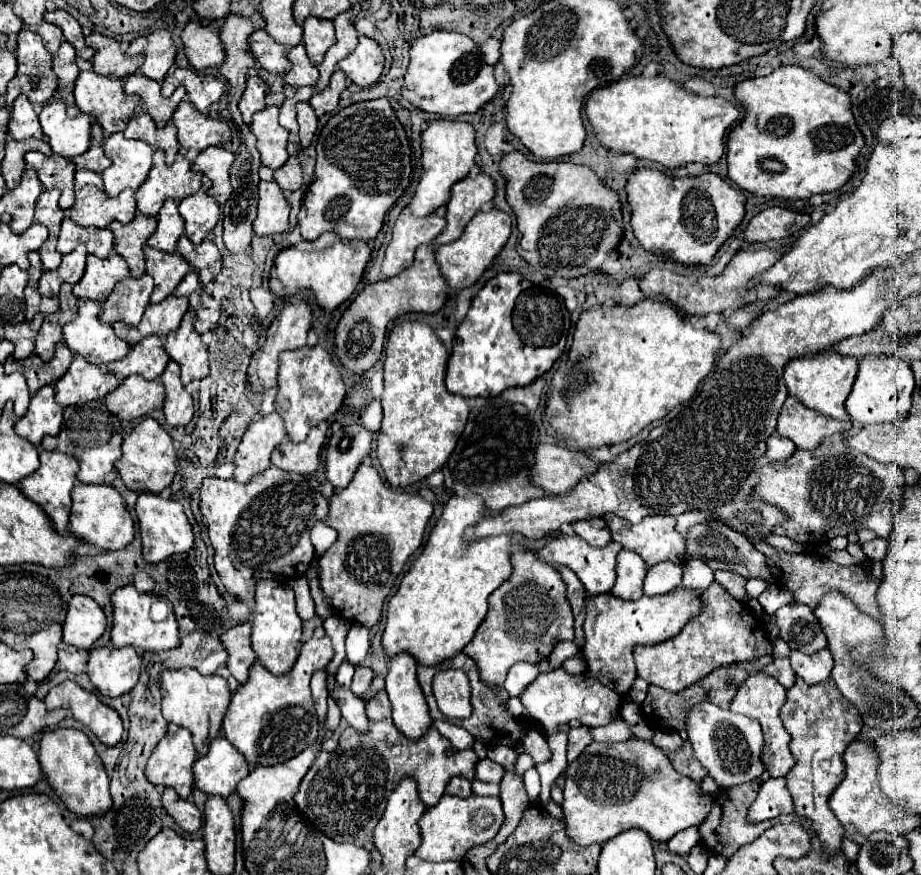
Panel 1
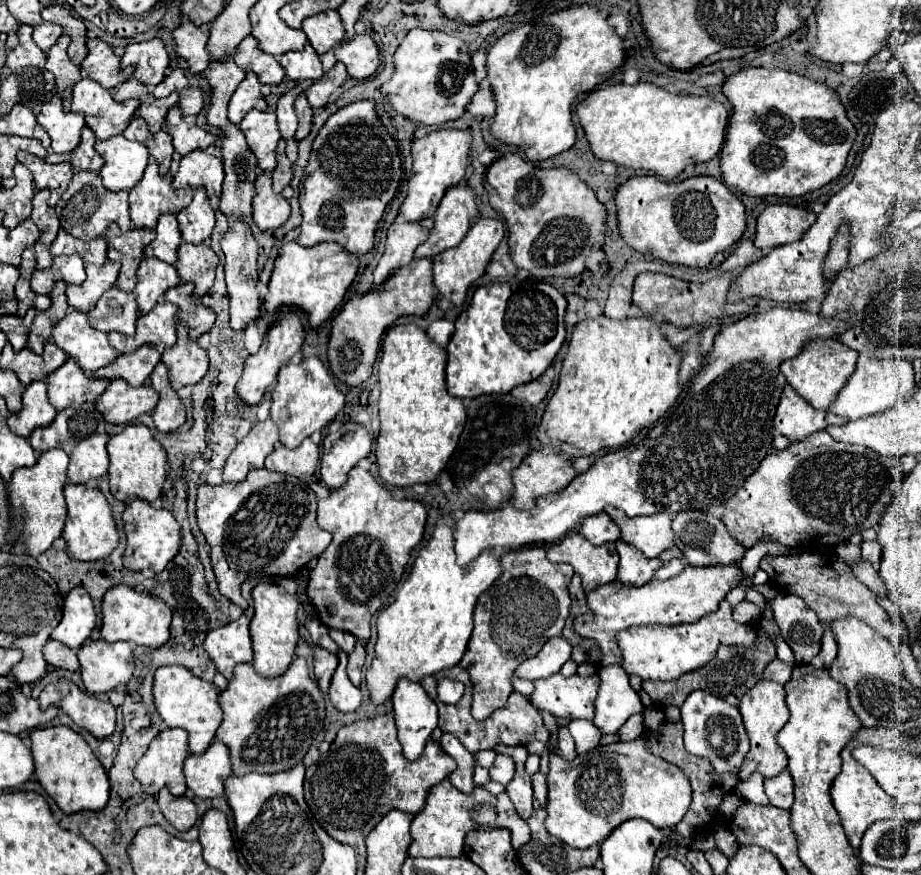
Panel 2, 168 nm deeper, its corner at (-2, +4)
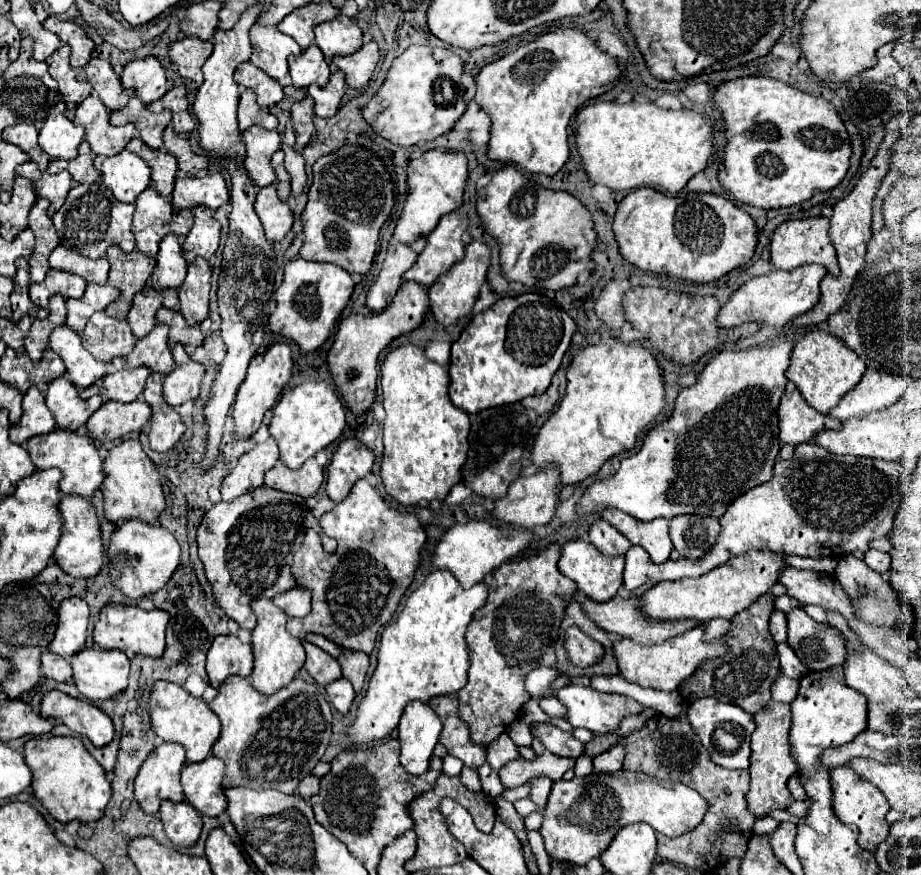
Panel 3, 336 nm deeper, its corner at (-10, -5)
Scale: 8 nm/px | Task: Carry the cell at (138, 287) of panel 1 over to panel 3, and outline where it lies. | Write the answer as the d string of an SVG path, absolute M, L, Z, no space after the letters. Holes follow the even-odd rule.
M95 312L91 316L81 338L83 344L87 344L85 348L103 362L111 362L115 356L127 356L137 342L127 320L111 320L105 312Z

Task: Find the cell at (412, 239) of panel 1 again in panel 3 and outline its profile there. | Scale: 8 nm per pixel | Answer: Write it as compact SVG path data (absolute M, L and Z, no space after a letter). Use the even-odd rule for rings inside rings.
M403 242L389 244L383 270L379 272L377 282L371 286L367 294L367 306L371 312L381 312L391 304L393 296L403 284L403 274L415 264L417 256L419 254L411 248L411 244L403 244Z

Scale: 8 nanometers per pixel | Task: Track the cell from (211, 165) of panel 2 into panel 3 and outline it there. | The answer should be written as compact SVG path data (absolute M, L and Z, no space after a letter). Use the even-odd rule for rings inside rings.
M211 172L205 176L183 176L175 180L173 190L173 208L195 208L207 206L217 210L229 200L229 188L225 178L219 172Z

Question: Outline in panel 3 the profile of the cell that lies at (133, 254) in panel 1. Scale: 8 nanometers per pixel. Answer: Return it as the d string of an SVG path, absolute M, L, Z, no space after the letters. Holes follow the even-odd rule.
M117 244L107 248L107 256L111 262L109 270L109 284L117 286L121 290L119 298L107 306L107 314L113 318L125 318L131 304L133 296L145 286L147 278L151 276L155 268L155 258L147 256L139 250L133 252L123 252Z

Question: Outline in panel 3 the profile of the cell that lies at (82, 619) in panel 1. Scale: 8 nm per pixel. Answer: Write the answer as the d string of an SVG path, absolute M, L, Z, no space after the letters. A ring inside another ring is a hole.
M67 598L61 602L59 608L59 622L57 622L57 632L55 640L51 642L49 650L63 656L71 658L77 652L85 648L87 640L87 628L89 628L89 606L85 600Z

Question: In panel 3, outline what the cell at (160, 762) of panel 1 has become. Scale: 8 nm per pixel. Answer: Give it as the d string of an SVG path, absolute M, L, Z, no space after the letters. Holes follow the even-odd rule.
M163 742L143 762L135 778L135 798L141 810L157 814L163 800L183 802L181 770L185 766L185 748L181 744Z

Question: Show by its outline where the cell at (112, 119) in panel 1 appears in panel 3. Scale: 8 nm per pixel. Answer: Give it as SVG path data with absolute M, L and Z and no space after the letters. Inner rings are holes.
M87 96L75 114L75 124L85 126L85 140L91 144L91 150L101 156L115 156L121 152L127 142L137 134L135 124L111 126L111 112L97 96Z

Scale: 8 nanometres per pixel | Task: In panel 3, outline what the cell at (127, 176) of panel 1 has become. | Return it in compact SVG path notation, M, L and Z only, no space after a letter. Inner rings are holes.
M123 150L111 158L95 156L95 168L101 172L103 184L119 202L135 202L151 184L151 168L139 156Z

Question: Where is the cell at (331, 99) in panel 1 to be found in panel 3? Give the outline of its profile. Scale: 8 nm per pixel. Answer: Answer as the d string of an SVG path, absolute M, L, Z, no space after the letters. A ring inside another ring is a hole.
M333 72L327 86L317 86L317 84L311 84L307 88L309 96L315 100L315 116L321 116L321 118L331 118L335 116L339 104L341 104L341 98L345 94L345 88L347 88L347 82L345 82L345 76L343 72Z

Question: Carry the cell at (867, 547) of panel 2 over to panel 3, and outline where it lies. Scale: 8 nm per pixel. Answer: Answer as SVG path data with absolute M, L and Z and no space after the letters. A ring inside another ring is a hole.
M867 550L865 562L869 568L873 568L879 574L889 572L889 568L891 568L891 556L887 552L879 552L879 550Z

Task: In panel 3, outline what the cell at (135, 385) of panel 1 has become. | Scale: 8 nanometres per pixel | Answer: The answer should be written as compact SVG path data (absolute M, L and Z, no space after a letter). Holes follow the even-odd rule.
M143 400L135 402L105 402L87 422L87 432L93 440L119 440L133 430L141 430L151 420L151 406Z

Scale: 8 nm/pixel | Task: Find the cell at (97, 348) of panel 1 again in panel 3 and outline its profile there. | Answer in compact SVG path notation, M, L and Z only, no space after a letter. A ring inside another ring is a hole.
M67 326L53 330L51 348L63 358L67 366L67 378L79 388L95 384L109 372L109 364L95 360L95 356L83 348L81 336Z

